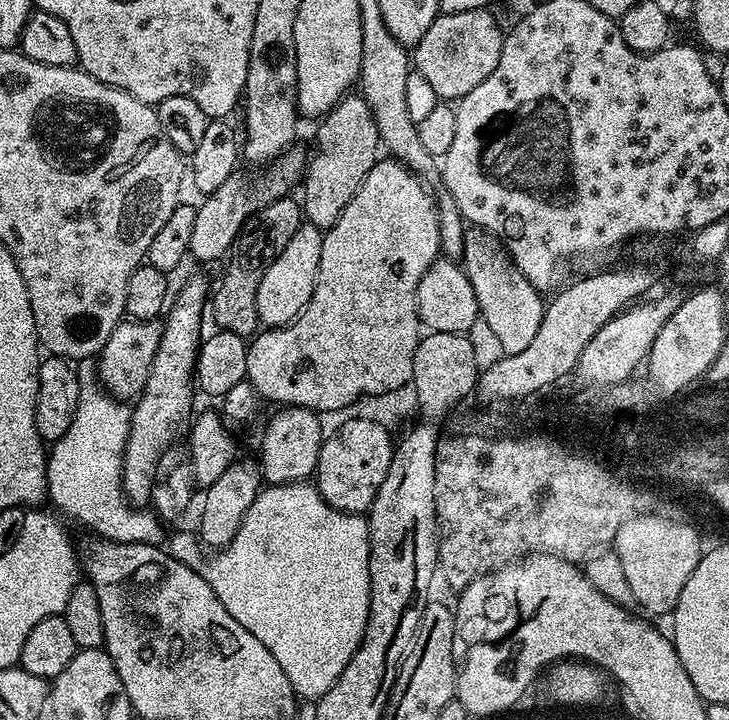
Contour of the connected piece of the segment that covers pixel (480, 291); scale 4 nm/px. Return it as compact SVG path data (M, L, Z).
M472 226L465 231L460 260L468 281L474 286L481 319L490 325L505 355L522 353L530 346L541 326L546 307L543 295L518 270L505 243L483 228Z

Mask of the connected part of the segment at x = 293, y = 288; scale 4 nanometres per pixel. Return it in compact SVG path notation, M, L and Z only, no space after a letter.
M301 222L298 230L294 230L290 242L286 242L282 254L270 262L266 274L262 274L262 282L258 282L256 299L258 318L264 328L284 328L300 317L300 311L308 305L314 294L323 241L324 232L321 228Z

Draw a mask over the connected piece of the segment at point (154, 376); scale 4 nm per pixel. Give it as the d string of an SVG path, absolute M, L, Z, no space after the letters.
M196 276L189 284L181 286L177 296L175 293L163 317L158 354L154 354L154 366L150 366L144 391L131 409L132 425L124 447L124 465L120 477L124 497L133 505L144 506L151 501L152 488L156 485L158 473L161 471L160 459L167 454L168 447L180 435L181 439L189 431L190 421L194 416L192 392L194 393L196 354L200 350L202 333L205 331L204 320L209 300L210 284L208 288L207 282Z

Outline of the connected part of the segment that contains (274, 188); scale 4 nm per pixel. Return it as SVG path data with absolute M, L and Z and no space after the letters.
M299 146L287 148L281 156L277 156L263 169L264 172L257 180L243 180L240 174L234 174L218 186L218 190L211 192L209 196L199 201L194 218L194 230L190 234L190 246L188 247L191 259L216 260L225 255L236 243L236 237L240 229L244 227L248 217L259 208L278 200L281 196L289 195L292 187L301 183L306 167L306 155Z

